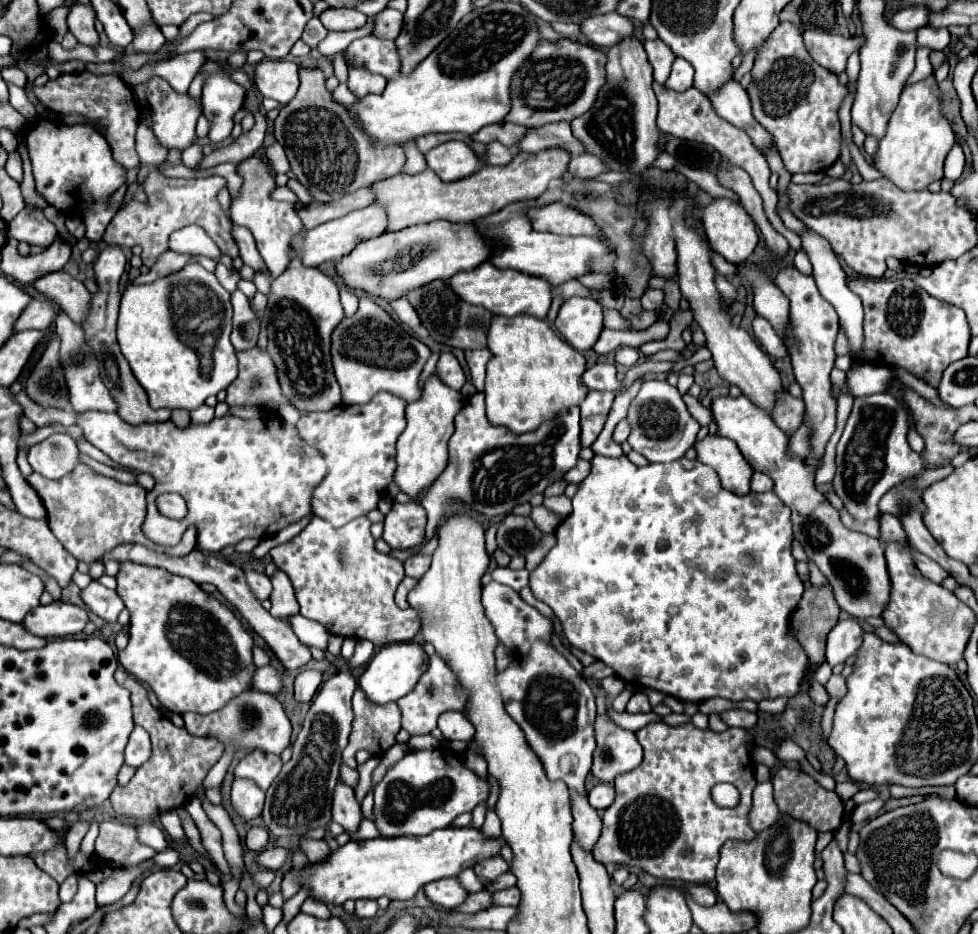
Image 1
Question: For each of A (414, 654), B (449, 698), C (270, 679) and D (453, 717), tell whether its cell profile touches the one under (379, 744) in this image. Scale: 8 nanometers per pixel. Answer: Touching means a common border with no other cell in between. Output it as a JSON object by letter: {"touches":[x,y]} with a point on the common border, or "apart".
{"A":{"touches":[373,702]},"B":{"touches":[399,714]},"C":"apart","D":"apart"}

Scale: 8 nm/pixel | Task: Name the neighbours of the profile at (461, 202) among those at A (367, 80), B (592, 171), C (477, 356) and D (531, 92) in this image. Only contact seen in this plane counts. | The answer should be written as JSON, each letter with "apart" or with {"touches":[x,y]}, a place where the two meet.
{"A":"apart","B":{"touches":[567,166]},"C":"apart","D":"apart"}

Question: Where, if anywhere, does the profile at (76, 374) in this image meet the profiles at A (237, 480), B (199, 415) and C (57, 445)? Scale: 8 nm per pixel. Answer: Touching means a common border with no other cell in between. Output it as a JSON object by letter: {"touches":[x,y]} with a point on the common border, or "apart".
{"A":{"touches":[97,411]},"B":"apart","C":"apart"}

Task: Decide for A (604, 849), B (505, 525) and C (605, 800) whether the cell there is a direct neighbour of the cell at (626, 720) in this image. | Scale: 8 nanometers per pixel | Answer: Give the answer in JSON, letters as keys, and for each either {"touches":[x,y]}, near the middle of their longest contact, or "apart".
{"A":{"touches":[647,724]},"B":"apart","C":"apart"}

